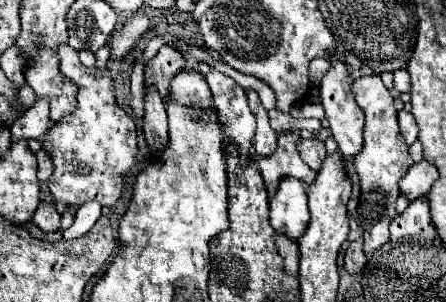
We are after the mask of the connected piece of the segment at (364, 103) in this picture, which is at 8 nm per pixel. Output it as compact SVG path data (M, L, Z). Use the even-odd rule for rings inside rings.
M378 74L362 76L354 80L352 92L356 96L358 106L366 114L364 124L364 146L354 158L354 166L360 178L360 204L358 204L358 218L364 228L364 252L372 254L376 248L380 248L388 240L388 226L392 218L396 216L396 198L398 198L398 180L408 172L408 168L414 164L414 158L410 154L408 144L402 140L402 134L398 132L398 120L396 120L396 108L392 104L392 96L388 88L382 84Z

